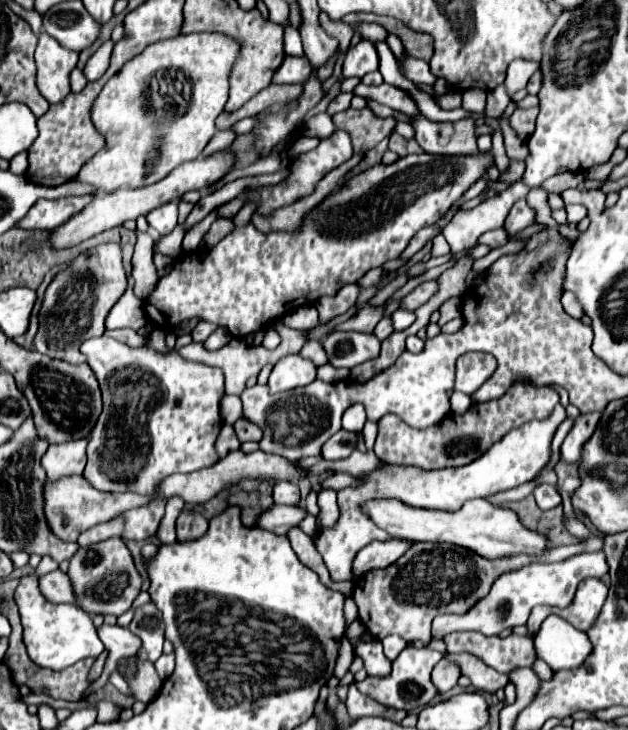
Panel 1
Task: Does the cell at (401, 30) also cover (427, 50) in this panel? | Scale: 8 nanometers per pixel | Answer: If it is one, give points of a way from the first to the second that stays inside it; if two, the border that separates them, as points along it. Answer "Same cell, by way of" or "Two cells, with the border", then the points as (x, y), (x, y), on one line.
Same cell, by way of (414, 42)

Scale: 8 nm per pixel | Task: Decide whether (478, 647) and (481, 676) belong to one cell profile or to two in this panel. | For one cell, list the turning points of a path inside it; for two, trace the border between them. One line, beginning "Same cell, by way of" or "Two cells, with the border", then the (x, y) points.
Two cells, with the border (446, 652), (452, 654), (468, 653), (480, 659), (490, 668), (504, 674), (506, 678)

